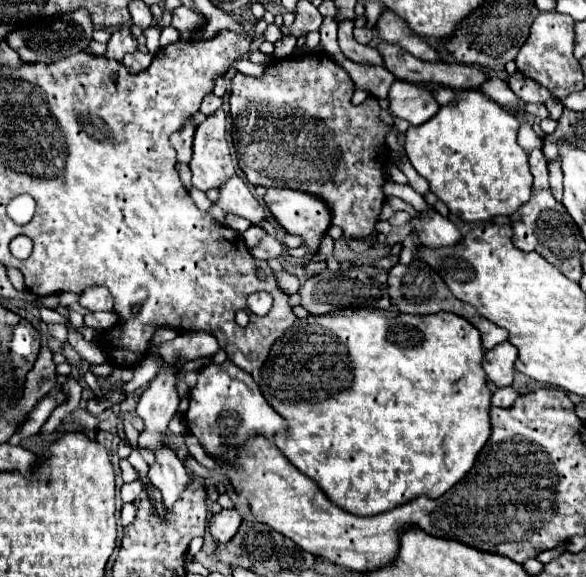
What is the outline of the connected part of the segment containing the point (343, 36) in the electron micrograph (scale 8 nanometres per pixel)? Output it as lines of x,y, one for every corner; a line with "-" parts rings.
352,21
340,23
340,27
338,27
338,41
340,41
342,53
360,65
382,65
382,57
378,55
376,49
372,49
370,45
358,45
354,41
352,29
354,29

